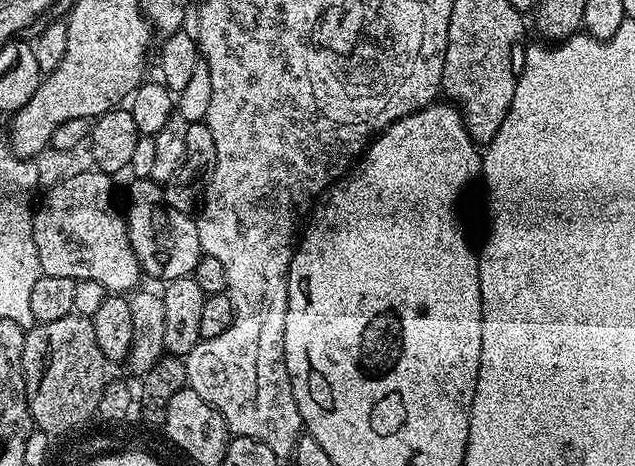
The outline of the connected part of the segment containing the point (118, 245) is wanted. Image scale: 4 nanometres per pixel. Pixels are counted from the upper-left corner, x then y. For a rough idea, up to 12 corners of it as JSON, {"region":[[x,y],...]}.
{"region":[[112,174],[57,182],[31,218],[45,277],[127,295],[139,260]]}

